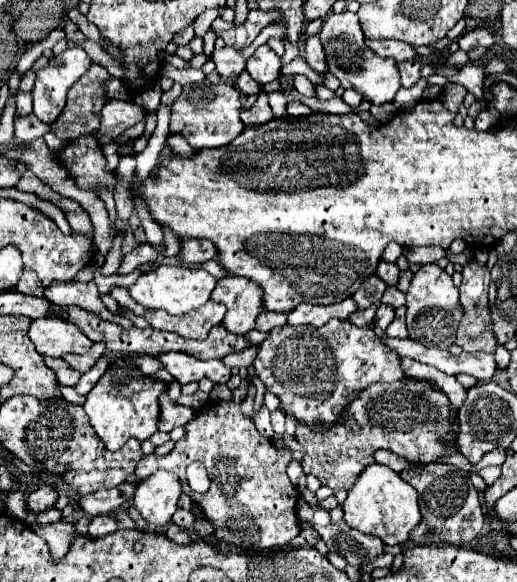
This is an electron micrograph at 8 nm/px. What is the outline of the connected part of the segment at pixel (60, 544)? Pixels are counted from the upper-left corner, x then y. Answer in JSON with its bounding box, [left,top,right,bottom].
[31,520,85,560]

